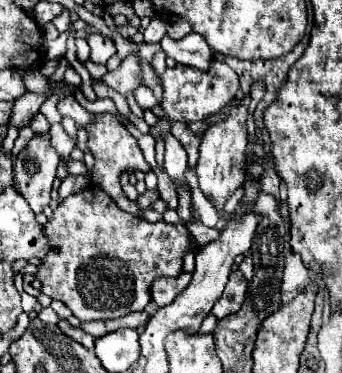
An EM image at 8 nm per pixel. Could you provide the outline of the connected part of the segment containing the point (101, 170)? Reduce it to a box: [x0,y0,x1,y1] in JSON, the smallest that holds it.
[84,113,150,219]

